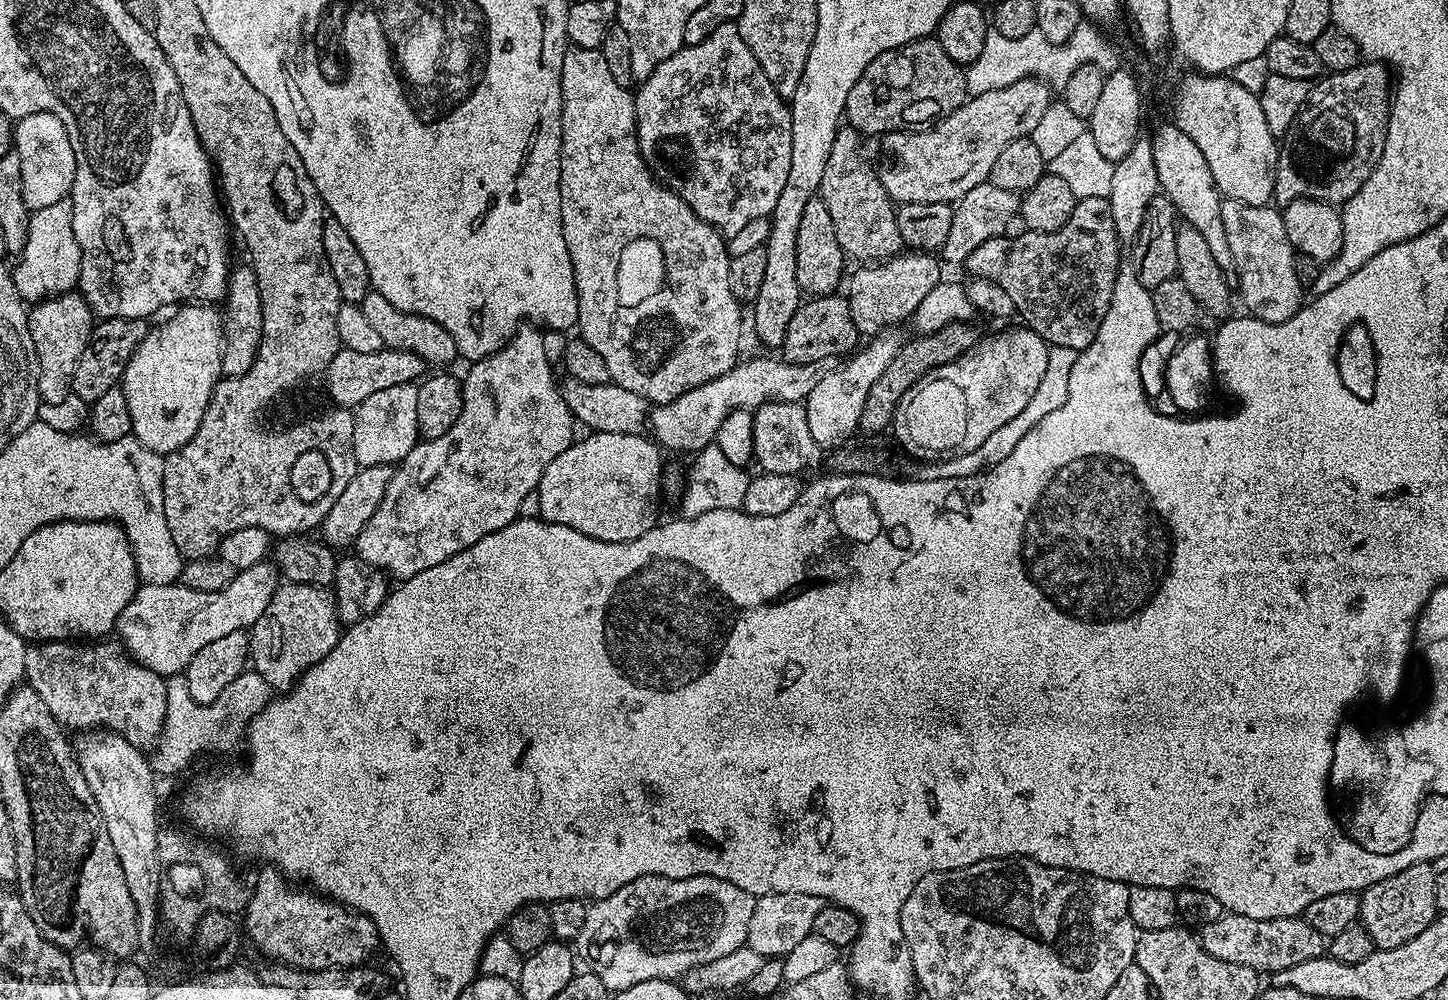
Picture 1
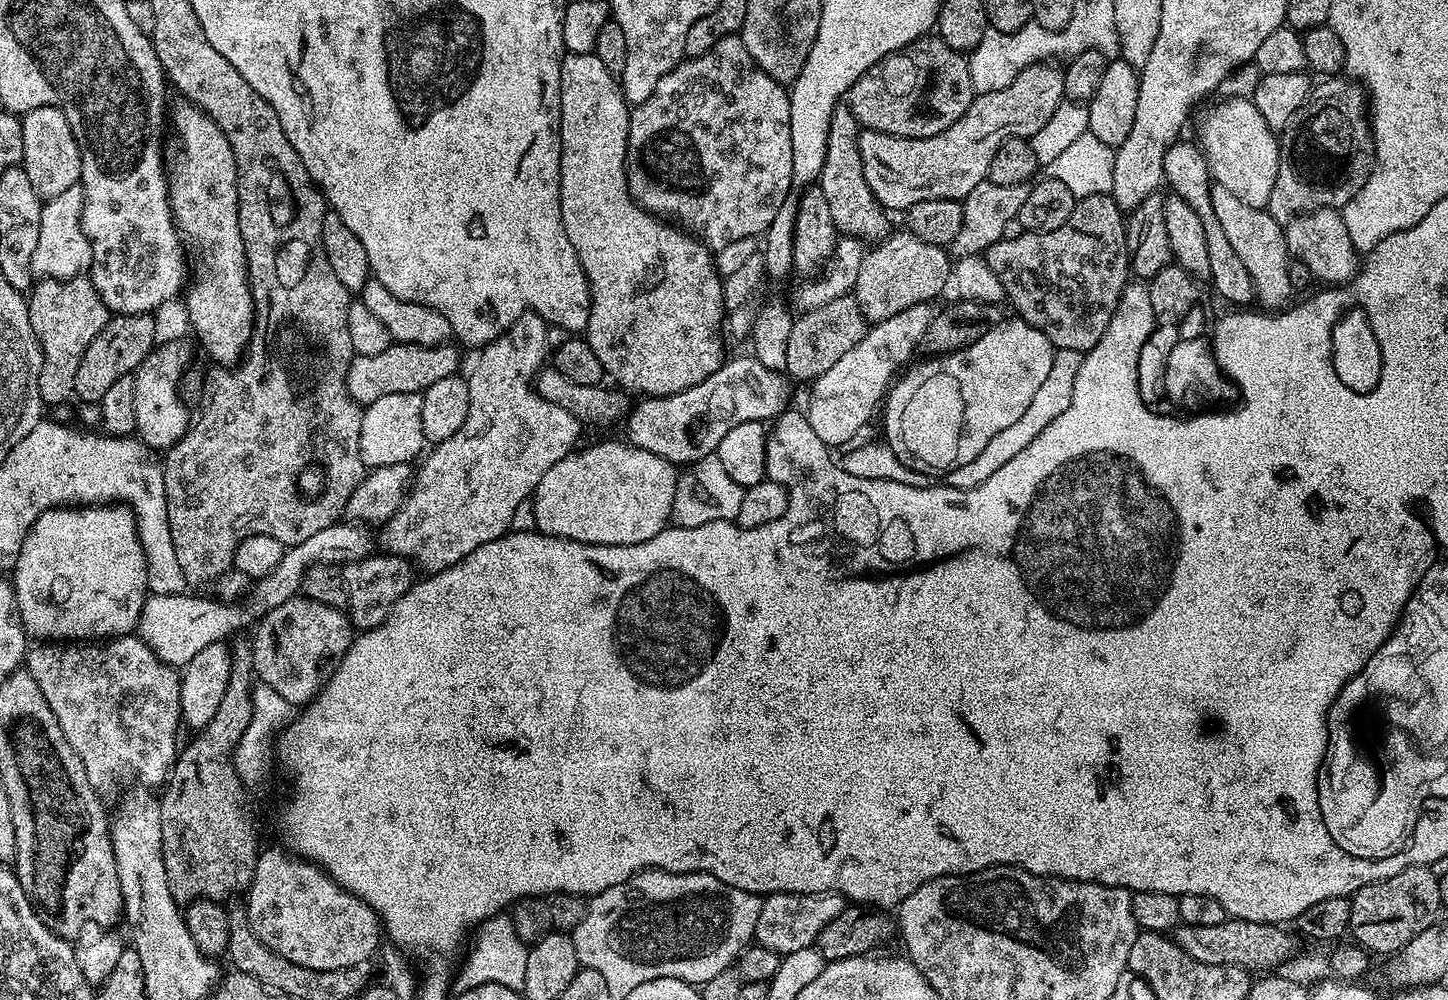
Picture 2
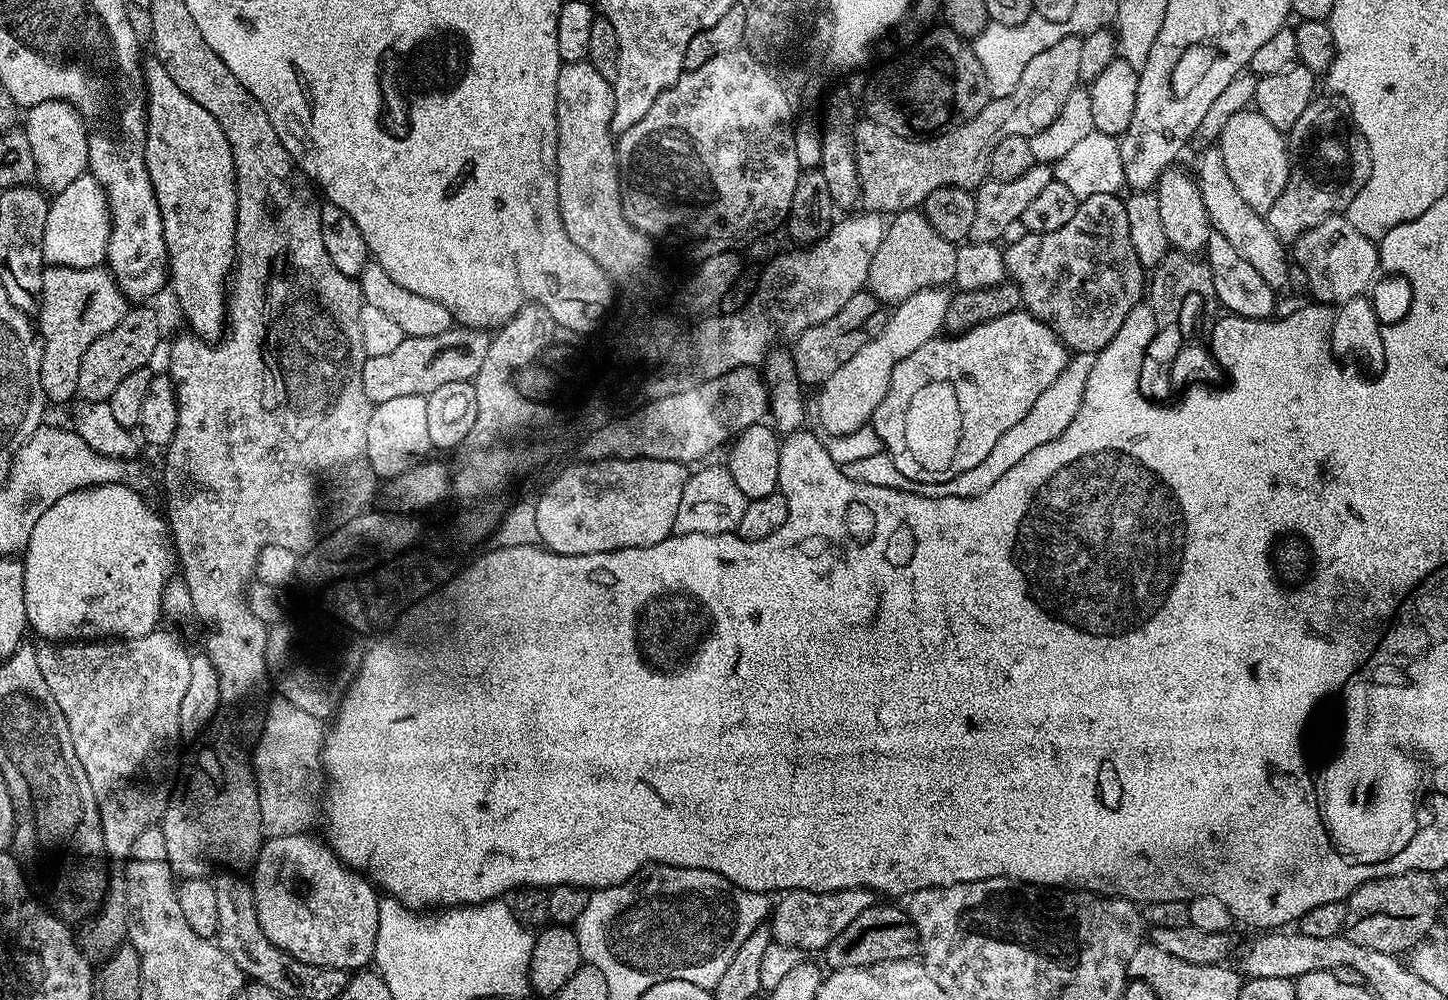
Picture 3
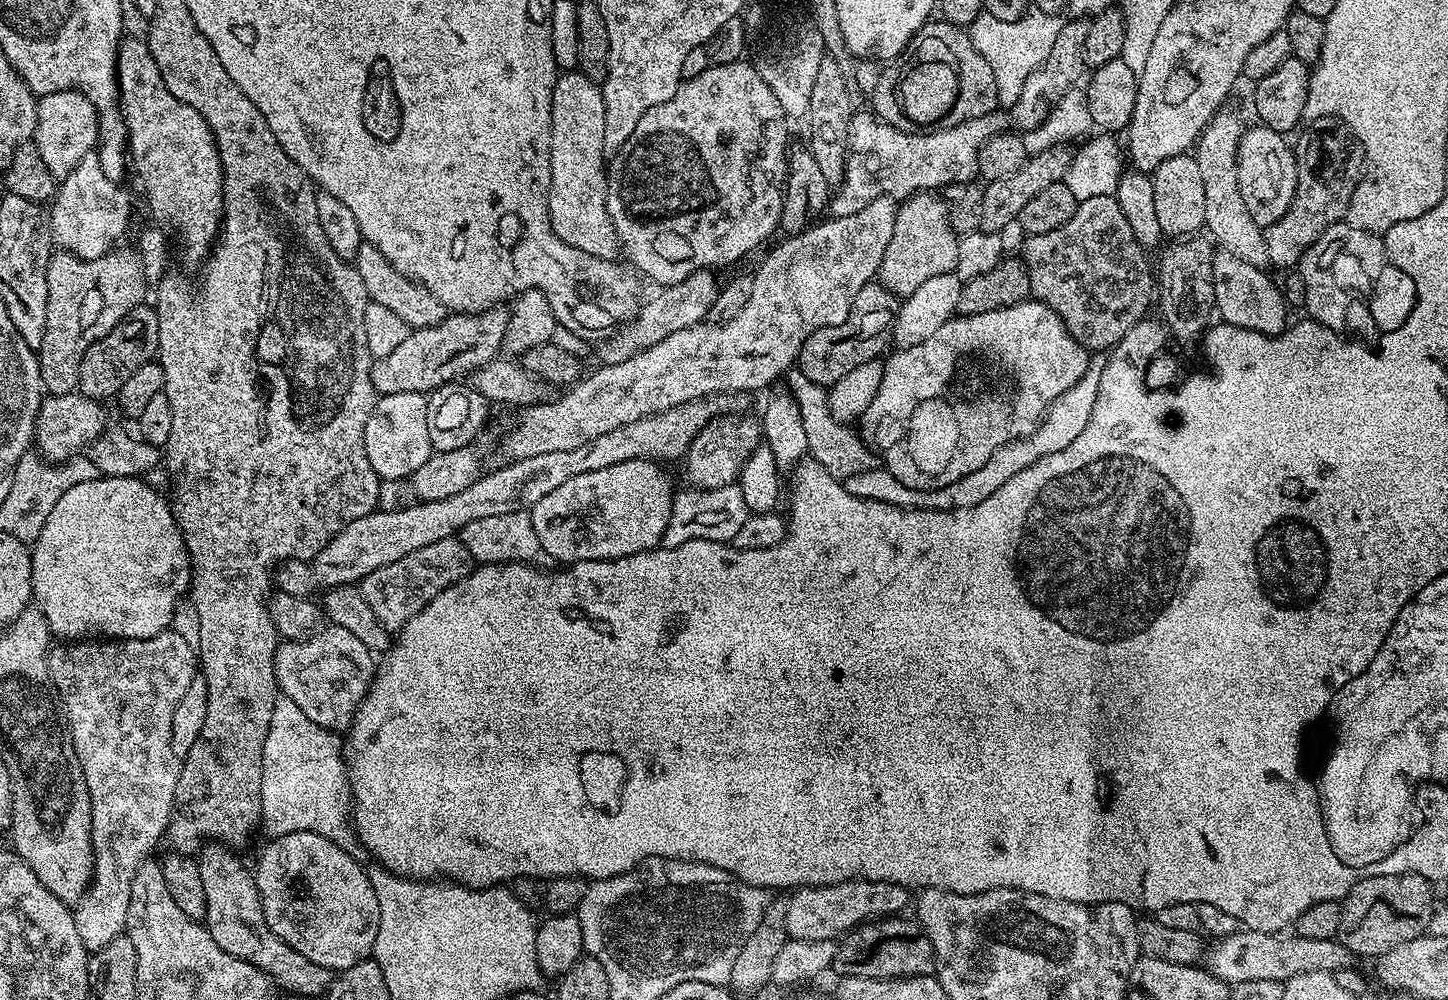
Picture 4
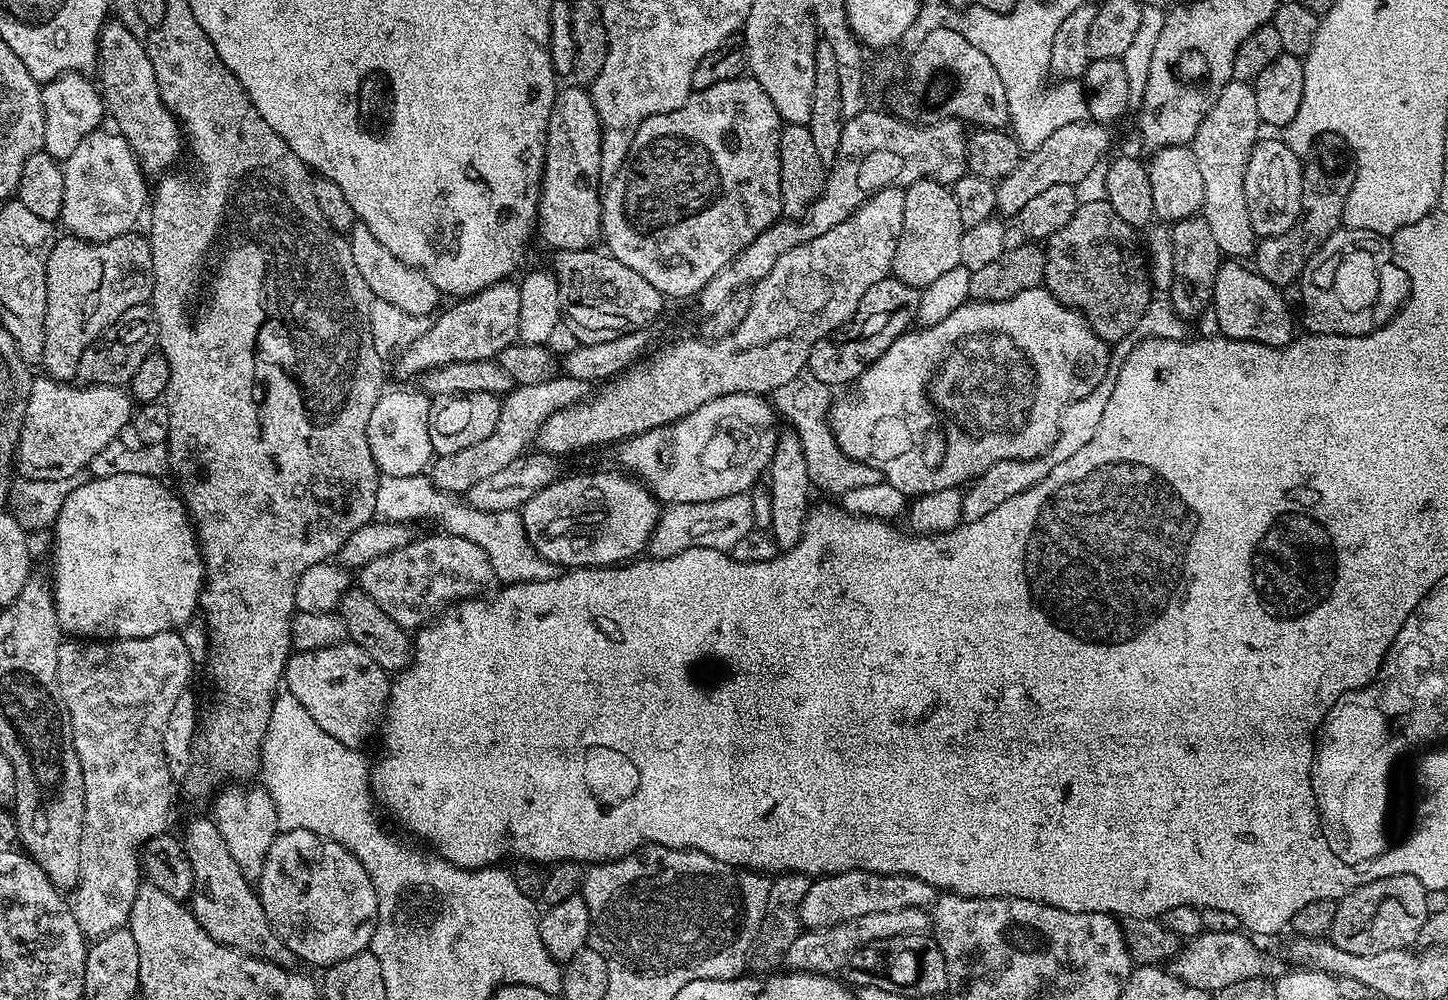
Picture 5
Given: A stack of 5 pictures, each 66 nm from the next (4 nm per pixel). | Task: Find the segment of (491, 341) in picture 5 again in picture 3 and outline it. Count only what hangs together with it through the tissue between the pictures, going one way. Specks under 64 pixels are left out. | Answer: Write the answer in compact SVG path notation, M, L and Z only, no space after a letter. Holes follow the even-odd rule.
M453 326L442 334L430 334L428 338L405 336L391 354L378 354L361 358L356 367L356 384L360 396L370 398L373 406L390 402L390 398L407 396L428 397L438 386L446 382L475 381L478 370L490 350L490 336L479 328Z

